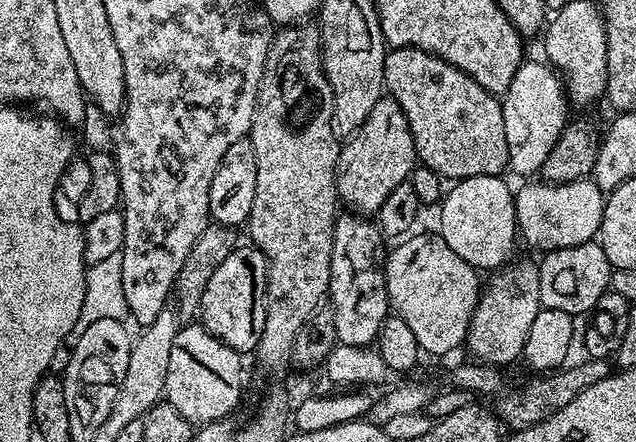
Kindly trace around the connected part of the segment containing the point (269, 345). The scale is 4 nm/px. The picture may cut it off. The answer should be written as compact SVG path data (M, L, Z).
M290 24L273 35L270 39L268 60L264 64L264 76L258 85L258 103L254 109L254 119L248 135L254 155L256 156L256 200L252 200L252 212L248 223L249 241L258 247L266 257L266 323L260 336L260 344L256 357L270 370L278 370L294 353L294 341L308 319L327 301L330 293L330 265L332 264L332 244L334 243L334 219L340 213L340 199L336 188L336 172L338 171L338 152L340 138L336 133L333 114L333 92L329 86L328 76L322 66L322 44L319 27L312 24Z

